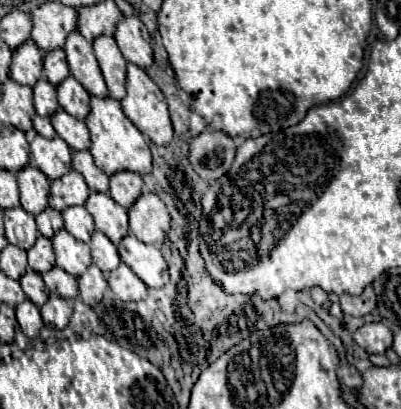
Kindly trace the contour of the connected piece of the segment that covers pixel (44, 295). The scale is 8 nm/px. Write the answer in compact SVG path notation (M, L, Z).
M27 269L27 273L19 279L25 295L37 305L41 307L41 303L45 303L45 299L49 299L49 291L45 291L45 283L41 279L39 273L35 273L33 269Z

